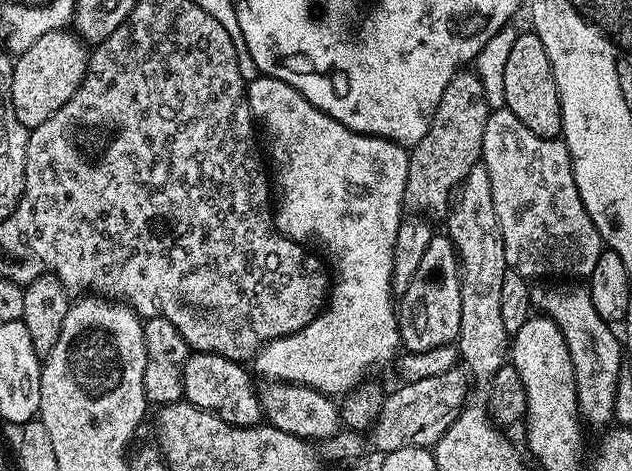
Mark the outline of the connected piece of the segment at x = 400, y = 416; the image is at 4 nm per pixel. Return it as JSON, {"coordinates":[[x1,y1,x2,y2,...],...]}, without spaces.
{"coordinates":[[457,366,432,378,423,378,410,384,403,383,391,396,389,393,383,399,382,409,368,439,382,454,404,447,433,449,444,430,448,430,452,422,456,422,467,403,465,375,467,376,467,373]]}

